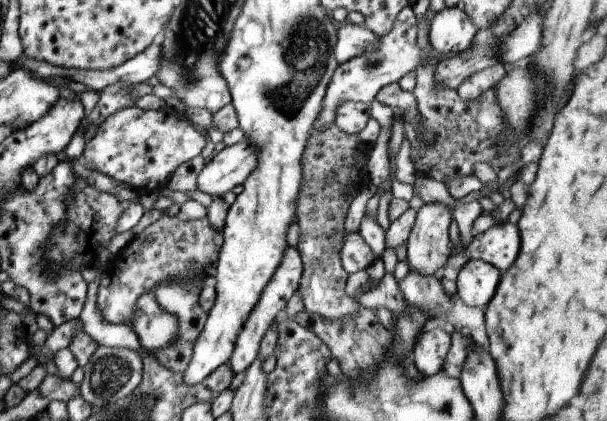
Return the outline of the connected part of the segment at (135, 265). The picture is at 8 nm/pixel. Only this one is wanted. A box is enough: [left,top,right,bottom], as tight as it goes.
[97,215,223,372]

